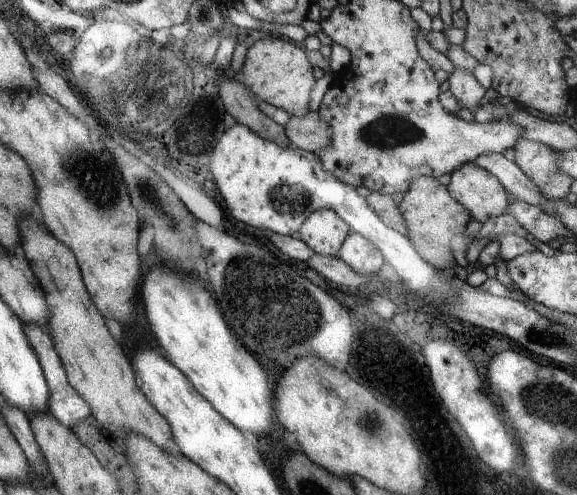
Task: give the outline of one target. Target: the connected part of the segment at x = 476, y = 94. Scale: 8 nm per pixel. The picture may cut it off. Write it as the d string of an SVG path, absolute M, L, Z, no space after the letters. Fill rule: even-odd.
M456 69L449 74L447 79L450 83L449 91L454 95L454 98L461 104L463 108L474 112L477 106L481 104L484 96L484 88L478 84L478 80L468 74L467 71Z

